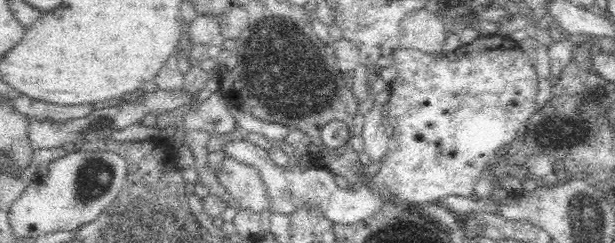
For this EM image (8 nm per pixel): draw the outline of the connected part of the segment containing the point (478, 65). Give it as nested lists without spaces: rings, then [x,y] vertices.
[[[490,33],[445,54],[399,49],[391,57],[391,67],[395,69],[396,77],[389,84],[391,100],[385,106],[390,143],[380,170],[369,186],[359,187],[357,191],[342,187],[335,183],[332,171],[313,165],[302,170],[281,167],[273,162],[267,150],[246,141],[242,136],[229,141],[222,148],[225,157],[230,156],[260,172],[273,213],[291,215],[301,206],[318,206],[327,220],[334,224],[348,225],[365,221],[380,211],[382,204],[387,201],[393,201],[399,206],[414,207],[440,203],[451,194],[476,198],[473,189],[478,180],[486,175],[487,162],[495,158],[501,146],[507,146],[517,138],[519,128],[536,110],[539,76],[532,61],[527,59],[519,44],[509,36],[500,37]]]

